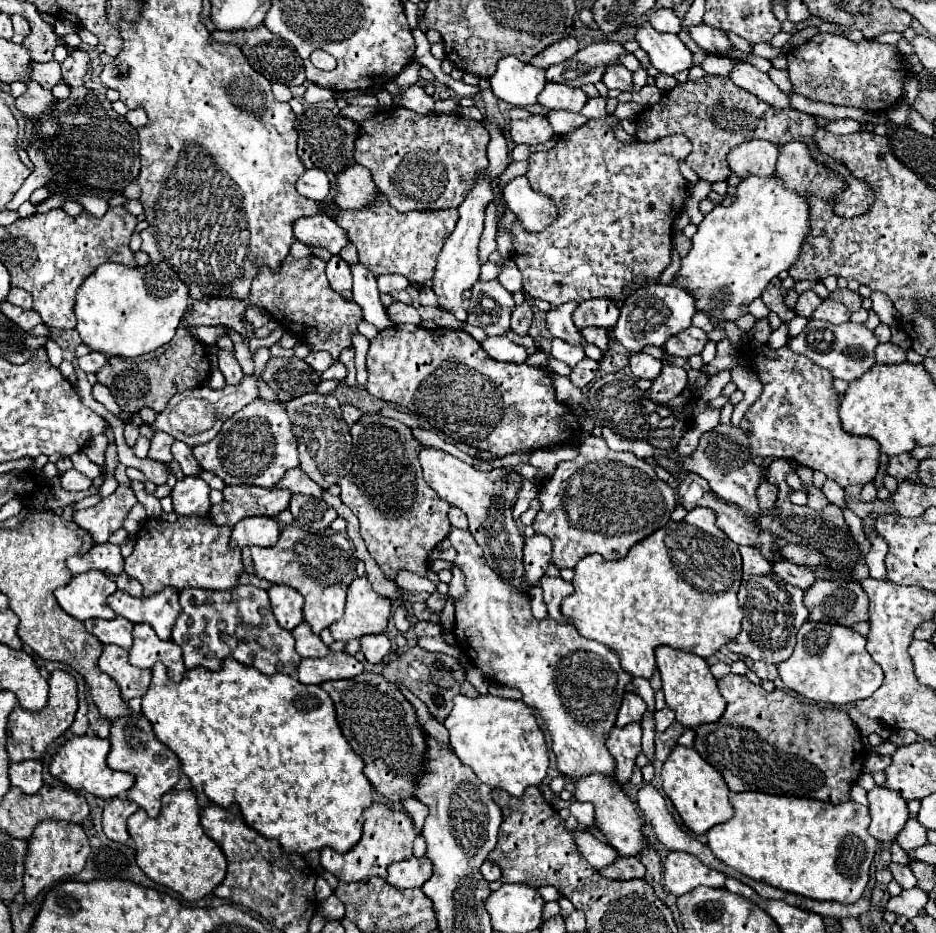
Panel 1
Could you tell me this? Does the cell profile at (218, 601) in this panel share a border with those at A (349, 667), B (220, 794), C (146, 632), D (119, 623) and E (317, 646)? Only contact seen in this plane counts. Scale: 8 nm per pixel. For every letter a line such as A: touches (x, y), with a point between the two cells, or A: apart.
A: touches (297, 667)
B: touches (267, 673)
C: touches (181, 652)
D: apart
E: touches (295, 645)

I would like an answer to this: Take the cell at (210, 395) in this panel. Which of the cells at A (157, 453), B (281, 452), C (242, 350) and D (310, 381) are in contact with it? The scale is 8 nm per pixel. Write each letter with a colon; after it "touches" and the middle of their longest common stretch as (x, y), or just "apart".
A: touches (166, 433)
B: touches (224, 422)
C: touches (253, 368)
D: touches (264, 368)

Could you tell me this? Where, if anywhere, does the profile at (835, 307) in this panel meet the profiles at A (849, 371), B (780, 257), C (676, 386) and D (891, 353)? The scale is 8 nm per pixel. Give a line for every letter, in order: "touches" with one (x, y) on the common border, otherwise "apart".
A: touches (829, 321)
B: apart
C: apart
D: apart

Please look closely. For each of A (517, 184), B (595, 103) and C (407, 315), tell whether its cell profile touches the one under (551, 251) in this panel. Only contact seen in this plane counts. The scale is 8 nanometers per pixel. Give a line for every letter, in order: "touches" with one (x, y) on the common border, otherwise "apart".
A: touches (545, 194)
B: touches (598, 118)
C: apart

